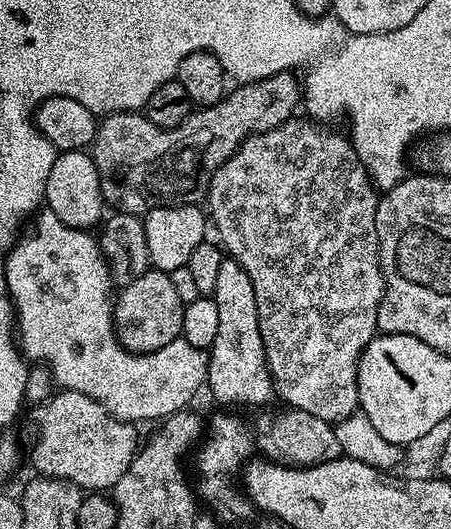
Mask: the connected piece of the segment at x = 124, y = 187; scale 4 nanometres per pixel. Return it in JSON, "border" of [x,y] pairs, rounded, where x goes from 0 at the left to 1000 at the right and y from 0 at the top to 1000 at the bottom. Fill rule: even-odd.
{"border":[[[619,136],[599,147],[581,147],[579,151],[561,151],[557,155],[534,157],[523,163],[523,168],[508,172],[479,197],[470,197],[463,204],[443,204],[441,208],[426,208],[417,221],[395,238],[384,244],[361,244],[357,238],[346,238],[333,231],[319,216],[310,212],[251,212],[233,217],[228,225],[215,233],[213,263],[200,274],[200,289],[206,306],[215,314],[217,336],[224,338],[224,363],[231,369],[233,388],[246,389],[259,401],[286,401],[290,408],[317,410],[333,397],[344,393],[375,393],[377,389],[395,389],[397,386],[430,386],[441,388],[446,380],[459,372],[461,355],[470,348],[470,327],[481,325],[486,318],[506,304],[523,285],[530,284],[532,274],[550,263],[552,257],[565,257],[570,250],[596,250],[610,242],[621,242],[659,217],[656,202],[663,206],[670,197],[670,159],[650,138]]]}

